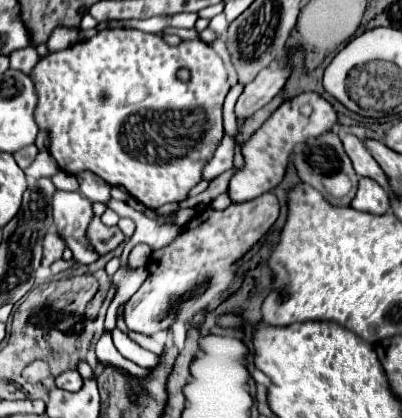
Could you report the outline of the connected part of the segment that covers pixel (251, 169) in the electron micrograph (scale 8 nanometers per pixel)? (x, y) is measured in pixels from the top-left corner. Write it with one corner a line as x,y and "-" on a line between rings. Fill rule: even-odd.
313,91
301,93
301,95
281,103
281,107
277,107
273,111
273,115
245,143
241,143
241,155
243,155
245,163
231,177
231,183
227,189
231,195
231,201
249,201
249,199
255,199
255,197
275,189
283,181
283,175
289,165
287,161
293,153
293,147
297,143
307,141
309,137
317,137
317,135
323,135
325,131
331,131
335,123
337,123
335,109
319,93
313,93
-
303,103
311,103
311,107
313,107
313,113
309,117
303,117
299,113
299,107

